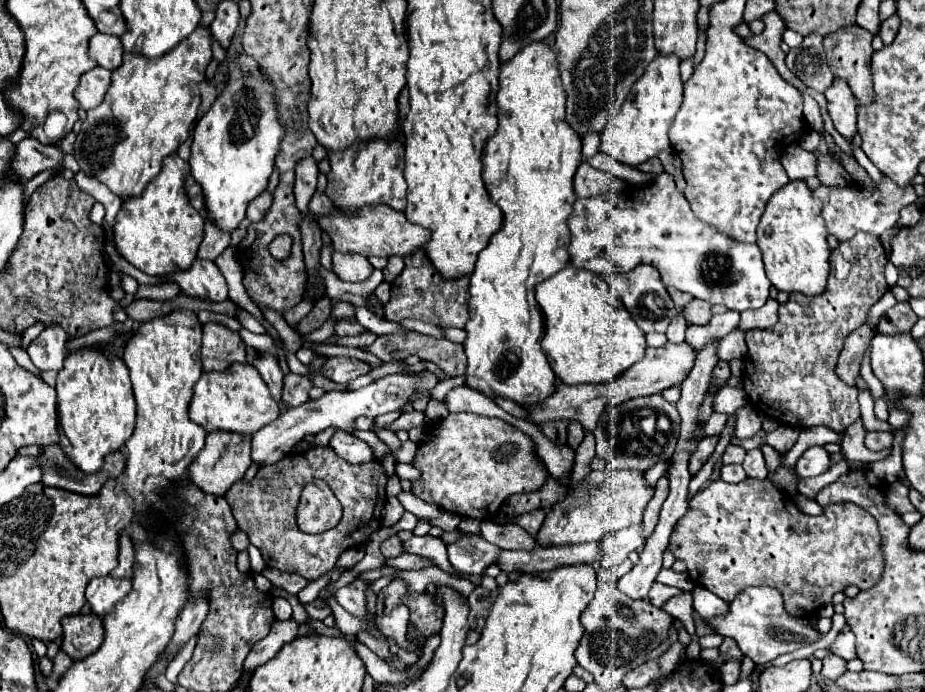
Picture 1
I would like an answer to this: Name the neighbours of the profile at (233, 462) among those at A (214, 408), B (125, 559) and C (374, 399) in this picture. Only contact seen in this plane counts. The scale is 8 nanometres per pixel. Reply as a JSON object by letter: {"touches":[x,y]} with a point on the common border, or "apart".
{"A":{"touches":[229,431]},"B":"apart","C":{"touches":[250,449]}}

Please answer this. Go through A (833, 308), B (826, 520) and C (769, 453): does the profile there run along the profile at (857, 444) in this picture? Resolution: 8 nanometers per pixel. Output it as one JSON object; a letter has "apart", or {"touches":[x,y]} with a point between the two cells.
{"A":{"touches":[851,424]},"B":"apart","C":"apart"}

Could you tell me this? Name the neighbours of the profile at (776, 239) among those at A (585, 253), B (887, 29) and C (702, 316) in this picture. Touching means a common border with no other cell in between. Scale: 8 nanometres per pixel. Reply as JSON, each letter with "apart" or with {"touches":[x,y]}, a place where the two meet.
{"A":{"touches":[764,263]},"B":"apart","C":"apart"}

